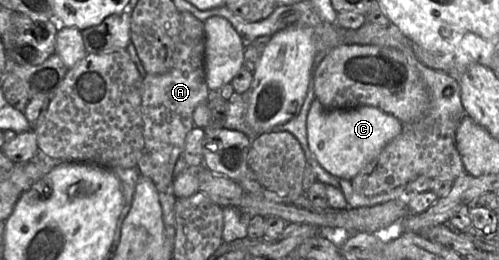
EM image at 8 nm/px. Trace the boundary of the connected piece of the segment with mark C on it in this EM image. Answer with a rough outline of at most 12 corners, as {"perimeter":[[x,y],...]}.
{"perimeter":[[315,98],[310,150],[352,179],[401,133],[377,107],[329,109]]}

